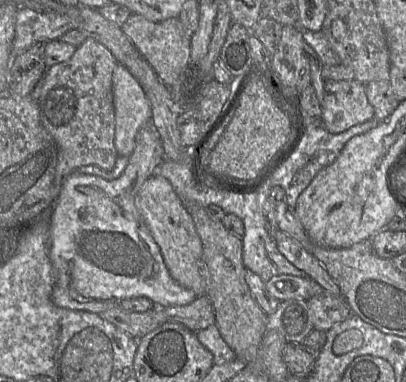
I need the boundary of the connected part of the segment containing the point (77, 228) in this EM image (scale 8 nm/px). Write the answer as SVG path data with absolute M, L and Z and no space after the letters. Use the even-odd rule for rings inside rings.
M148 122L139 129L135 138L134 151L128 157L128 165L125 168L123 174L119 178L108 181L100 177L78 173L77 171L73 171L68 177L65 178L65 180L62 183L61 189L59 191L59 195L55 200L52 211L49 215L50 236L51 236L51 246L50 246L49 256L54 269L54 286L51 294L51 300L56 306L72 310L88 311L99 314L110 308L120 306L120 303L123 300L130 298L146 297L154 303L154 306L181 306L190 304L198 297L194 291L181 286L171 277L163 260L161 250L158 244L154 241L142 216L140 215L136 207L136 197L142 185L148 178L150 178L154 174L157 174L157 167L164 160L165 160L165 153L158 132L154 128L152 122ZM89 207L95 209L96 218L94 220L83 219L83 213Z

